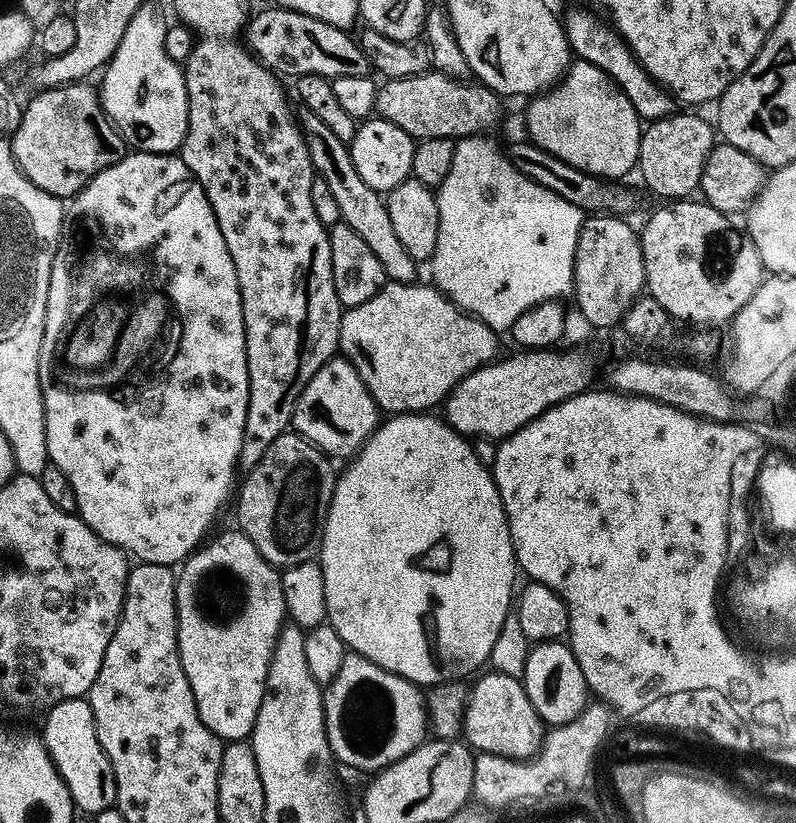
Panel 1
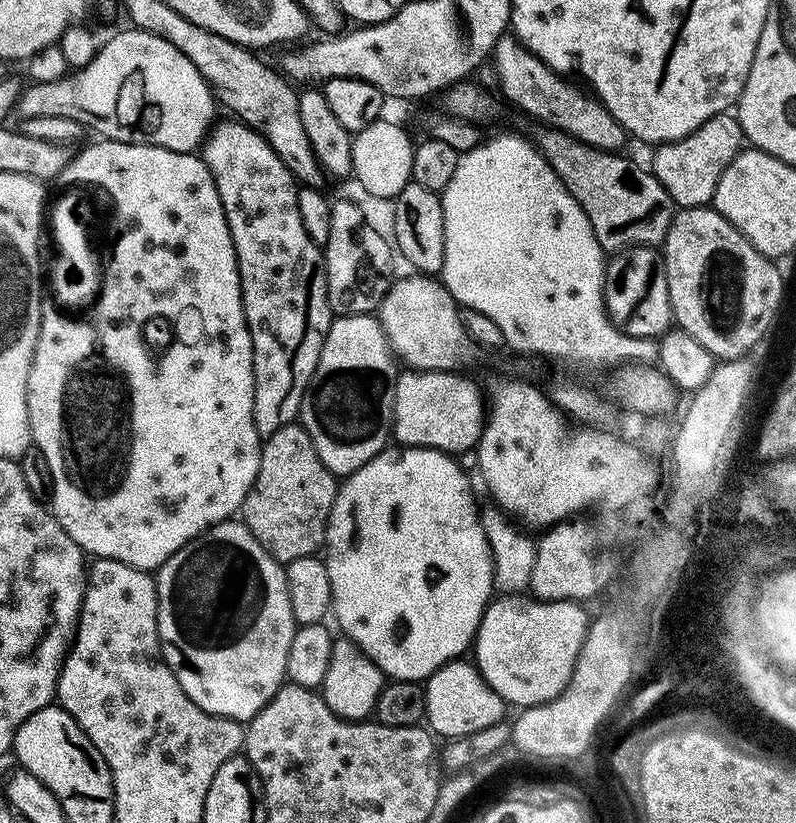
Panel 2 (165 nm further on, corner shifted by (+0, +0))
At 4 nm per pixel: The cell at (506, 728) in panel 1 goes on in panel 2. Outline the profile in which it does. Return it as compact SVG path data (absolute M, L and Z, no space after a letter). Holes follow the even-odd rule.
M457 658L440 667L433 676L428 677L422 695L427 727L437 737L469 736L505 719L506 701L489 686L480 669L468 658Z

